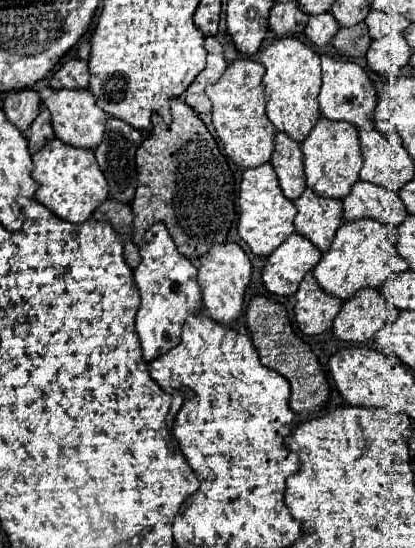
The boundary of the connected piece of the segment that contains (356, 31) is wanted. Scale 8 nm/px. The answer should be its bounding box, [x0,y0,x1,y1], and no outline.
[333,23,371,57]

